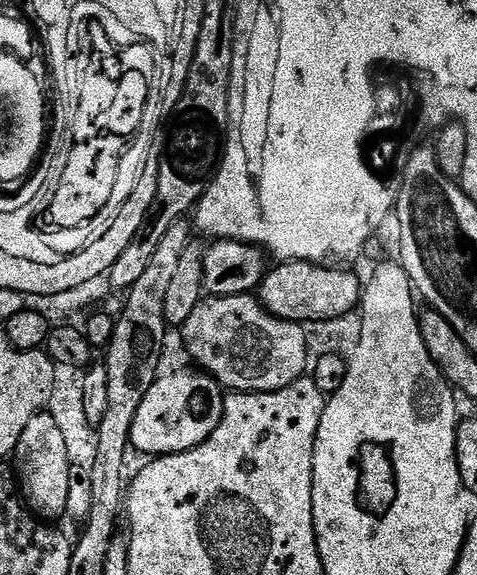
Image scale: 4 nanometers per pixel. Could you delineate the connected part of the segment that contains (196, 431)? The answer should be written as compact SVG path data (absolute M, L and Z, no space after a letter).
M204 370L197 372L169 372L158 375L157 380L147 390L147 398L139 406L139 414L135 414L135 422L131 422L129 443L134 449L145 455L145 458L173 456L177 452L186 452L204 442L219 426L225 409L226 393L221 384Z

